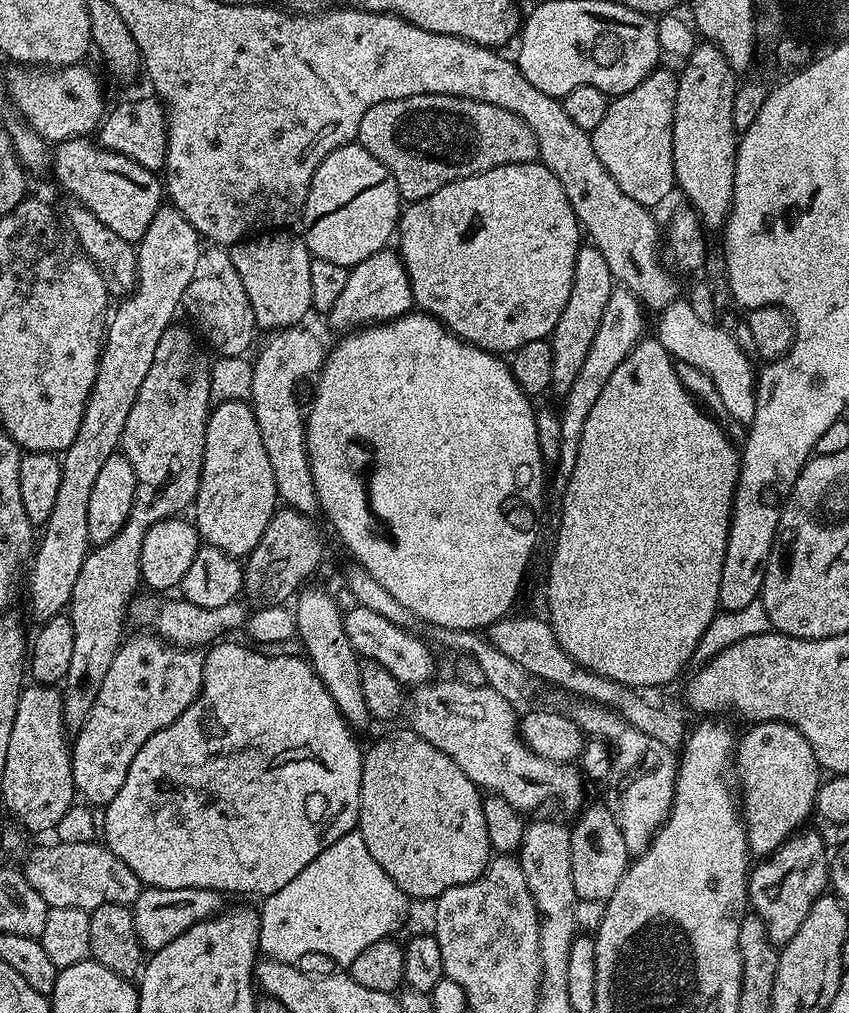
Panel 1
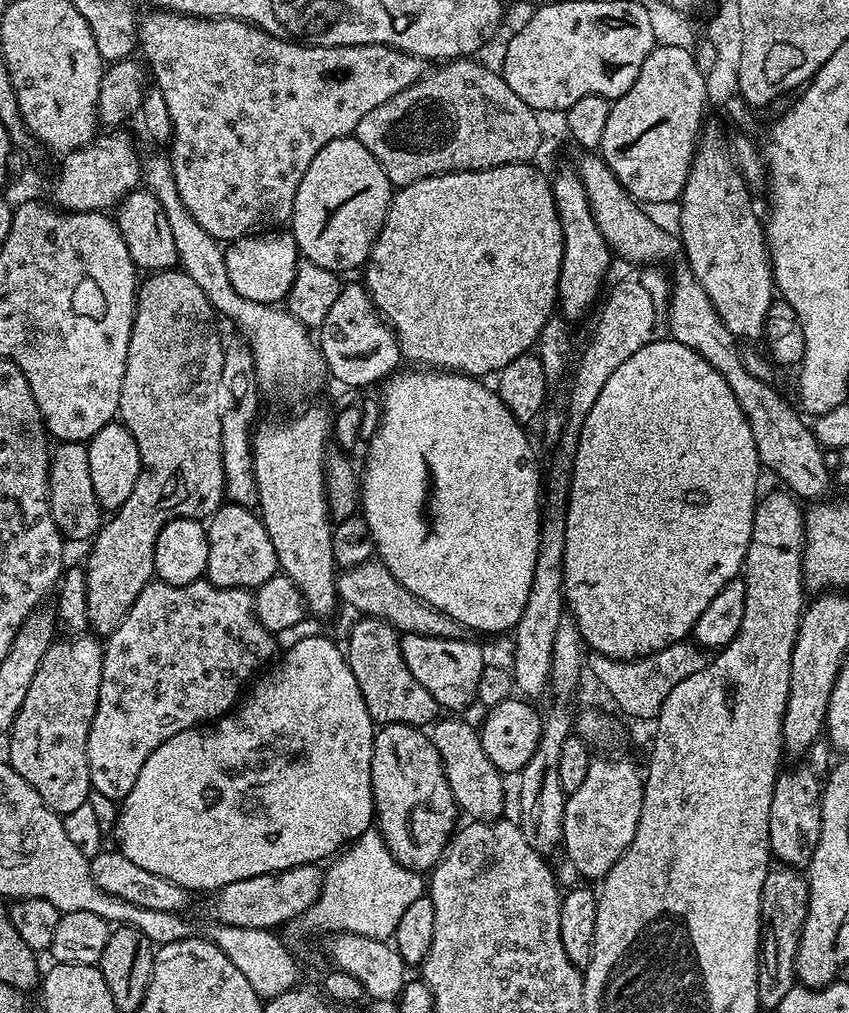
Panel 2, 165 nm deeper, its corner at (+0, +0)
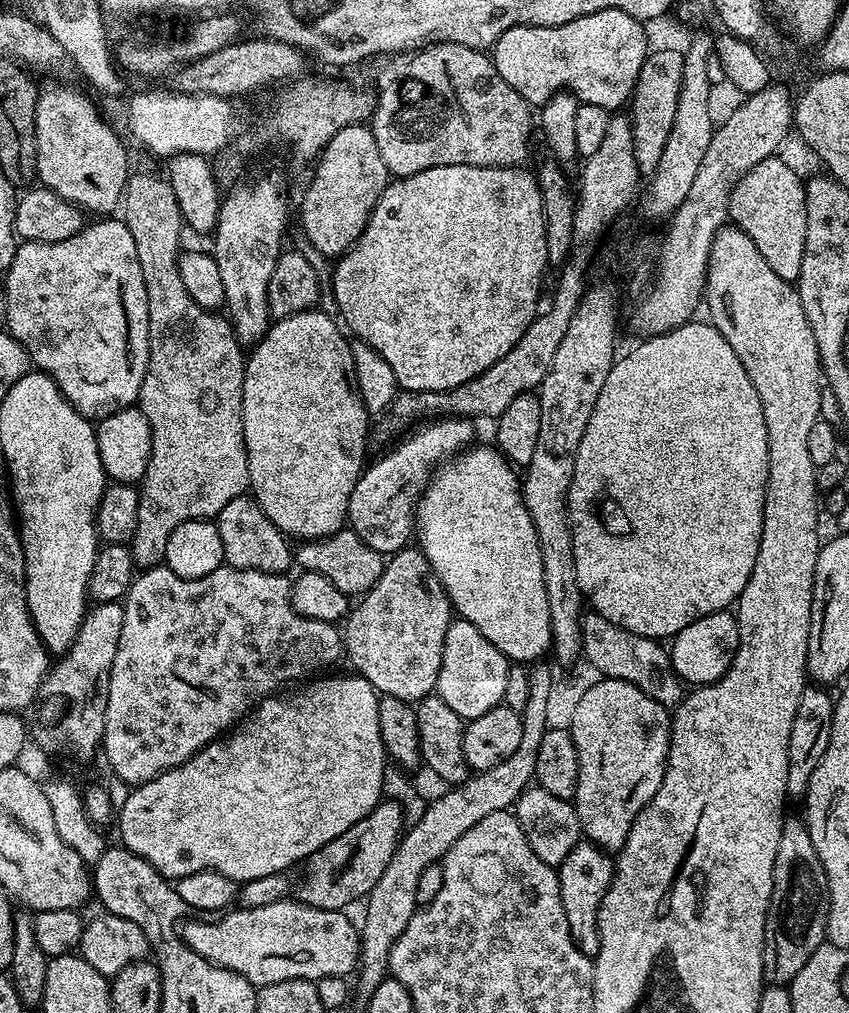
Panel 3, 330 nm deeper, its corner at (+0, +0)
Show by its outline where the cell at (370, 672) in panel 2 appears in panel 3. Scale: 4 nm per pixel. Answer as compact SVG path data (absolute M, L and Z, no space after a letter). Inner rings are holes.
M405 546L387 557L381 577L372 589L355 601L342 624L342 648L346 660L348 656L349 662L356 667L353 669L359 676L366 678L366 682L370 682L370 686L380 696L419 702L435 693L444 661L446 630L452 625L453 619L450 598L432 572L423 552L419 547Z

